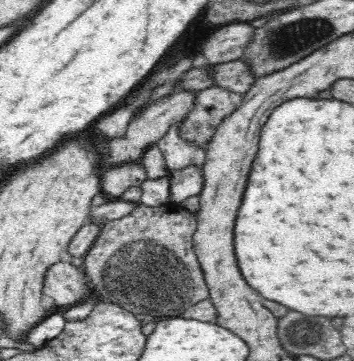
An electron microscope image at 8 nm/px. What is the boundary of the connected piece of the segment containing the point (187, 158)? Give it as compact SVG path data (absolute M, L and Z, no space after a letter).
M179 123L171 126L171 130L157 142L157 146L165 157L169 170L187 168L187 166L202 167L205 162L205 148L196 148L178 136Z

